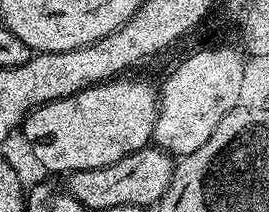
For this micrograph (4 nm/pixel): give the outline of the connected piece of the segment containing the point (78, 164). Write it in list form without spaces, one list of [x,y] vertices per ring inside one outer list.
[[[131,76],[104,81],[69,97],[40,105],[24,120],[22,132],[49,174],[90,171],[117,163],[153,140],[156,114],[160,111],[157,86],[131,81]]]

